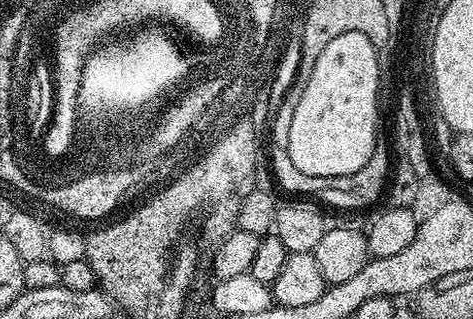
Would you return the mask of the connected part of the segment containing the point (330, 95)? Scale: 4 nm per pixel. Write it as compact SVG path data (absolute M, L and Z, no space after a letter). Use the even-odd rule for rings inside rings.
M348 31L336 36L320 52L307 83L300 87L300 91L300 100L293 103L295 111L289 116L291 126L288 128L285 143L292 162L308 176L348 176L359 168L364 168L368 156L372 156L374 142L380 129L378 60L372 42L358 31Z

